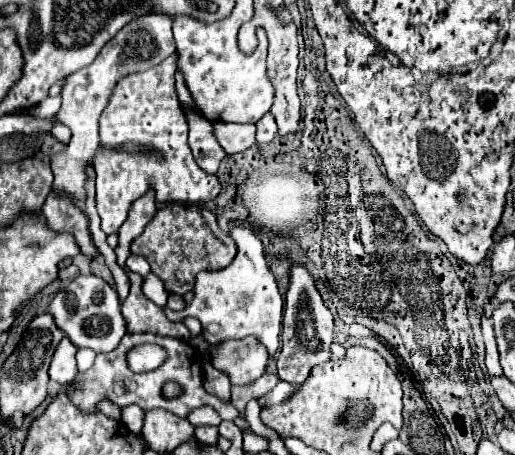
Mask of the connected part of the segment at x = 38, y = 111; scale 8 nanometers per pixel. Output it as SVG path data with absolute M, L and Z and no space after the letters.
M59 96L47 98L47 100L39 102L37 106L33 106L33 108L29 110L29 114L35 114L35 116L39 116L39 118L51 118L51 116L57 114L59 106L61 106L61 98L59 98Z

